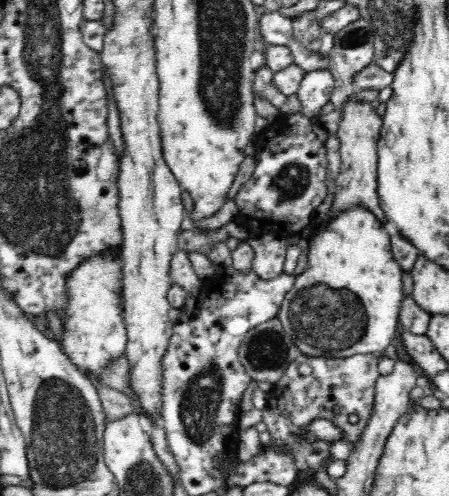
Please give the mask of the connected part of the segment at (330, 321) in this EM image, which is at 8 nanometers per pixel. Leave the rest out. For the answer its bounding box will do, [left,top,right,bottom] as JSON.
[285,208,405,358]

